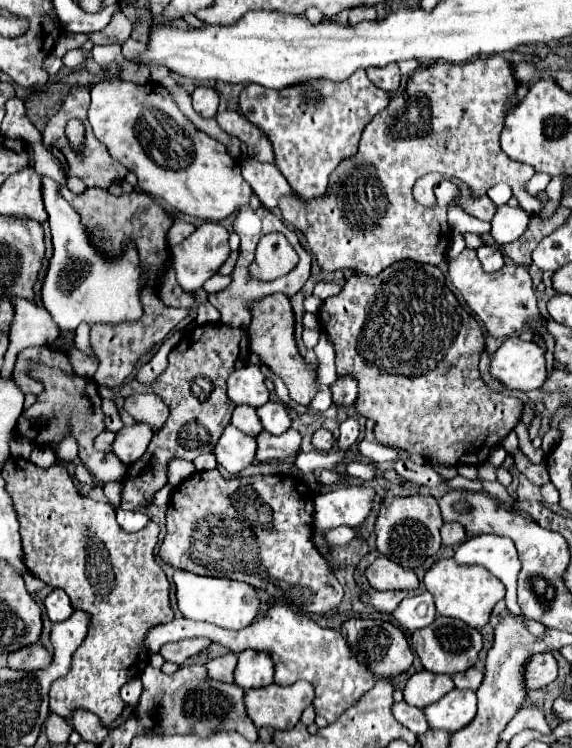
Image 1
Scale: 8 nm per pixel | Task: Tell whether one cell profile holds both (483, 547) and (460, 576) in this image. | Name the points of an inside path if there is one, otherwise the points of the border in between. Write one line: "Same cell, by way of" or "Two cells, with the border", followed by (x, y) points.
Two cells, with the border (451, 558), (461, 566), (469, 565), (486, 568), (493, 576), (496, 576), (504, 583), (506, 588), (505, 600)

